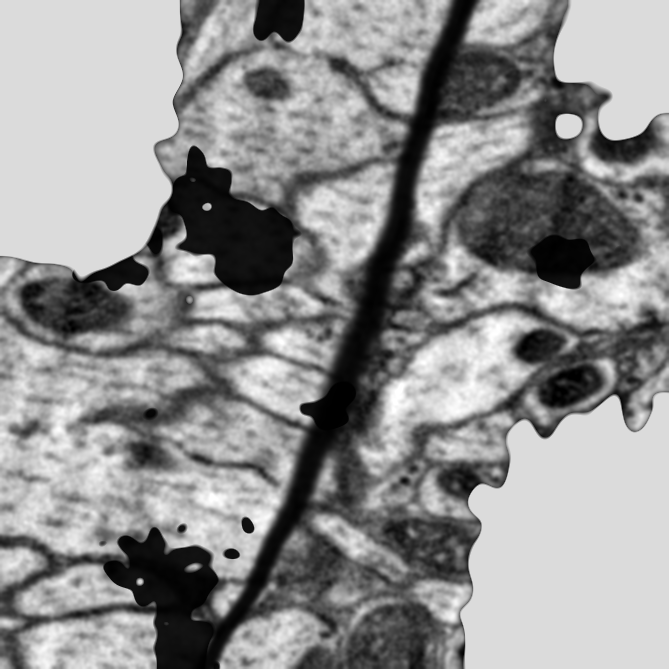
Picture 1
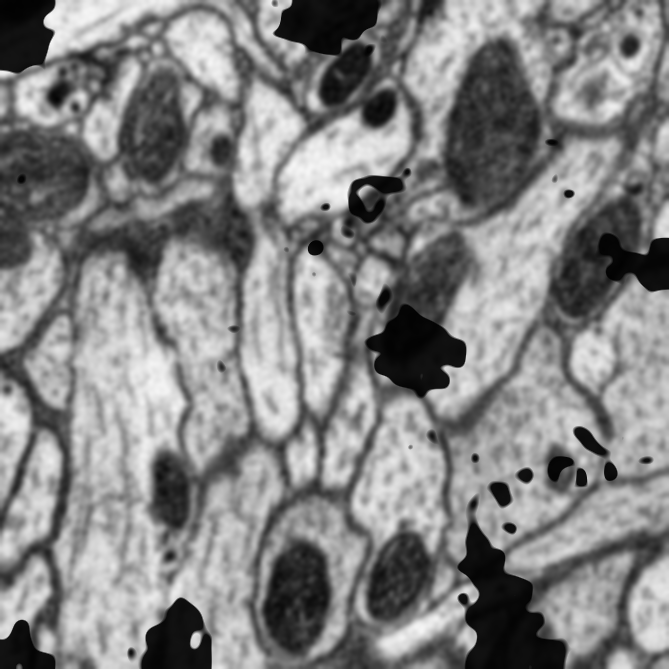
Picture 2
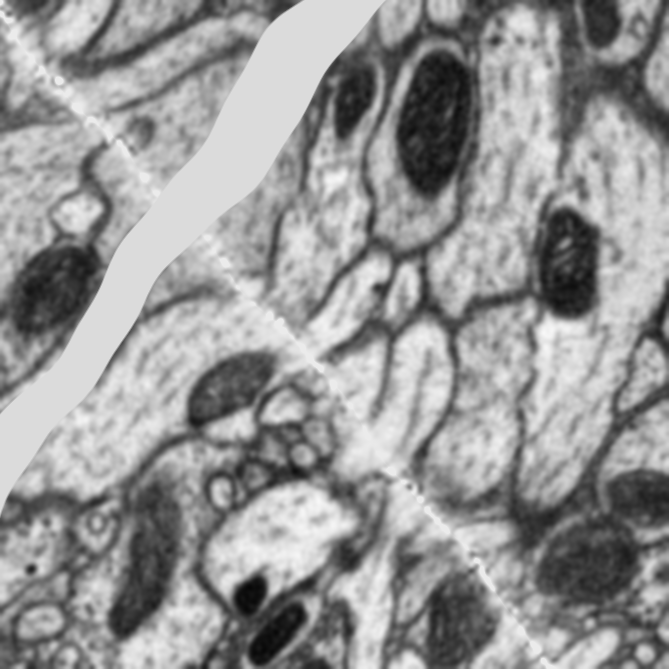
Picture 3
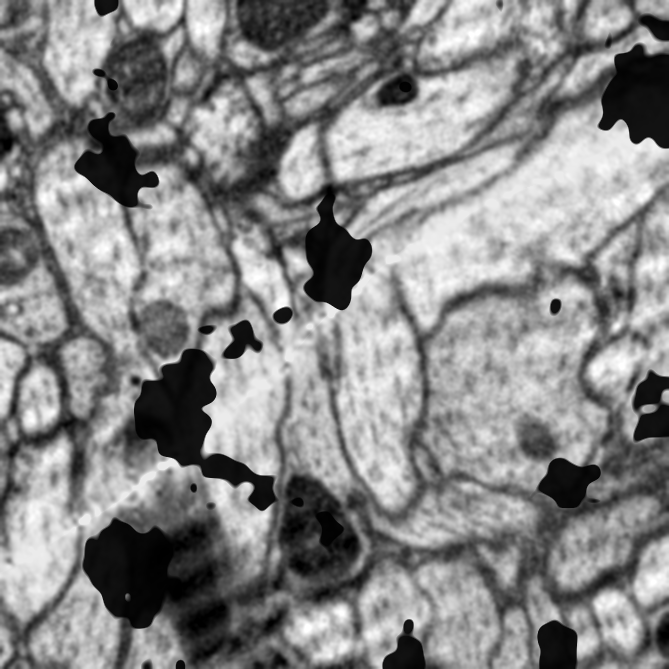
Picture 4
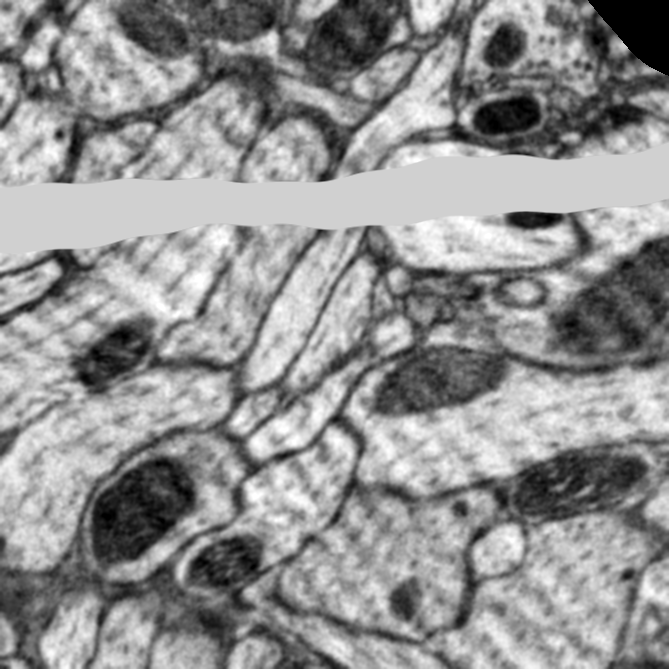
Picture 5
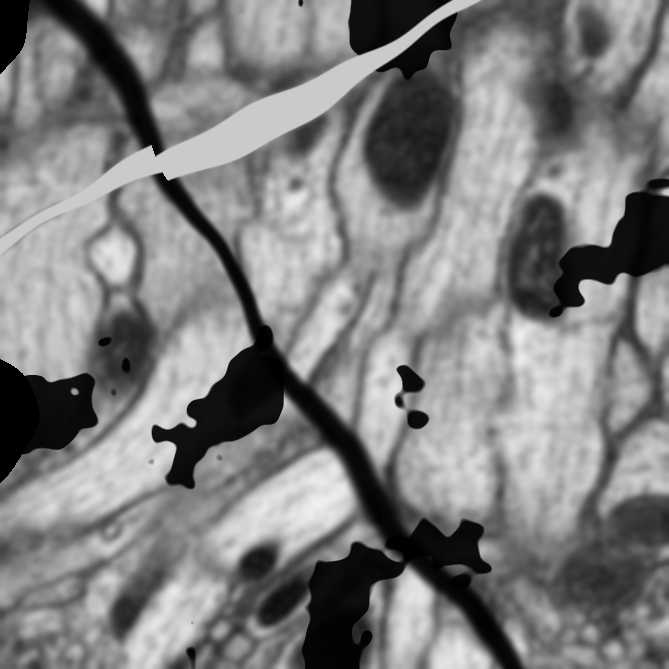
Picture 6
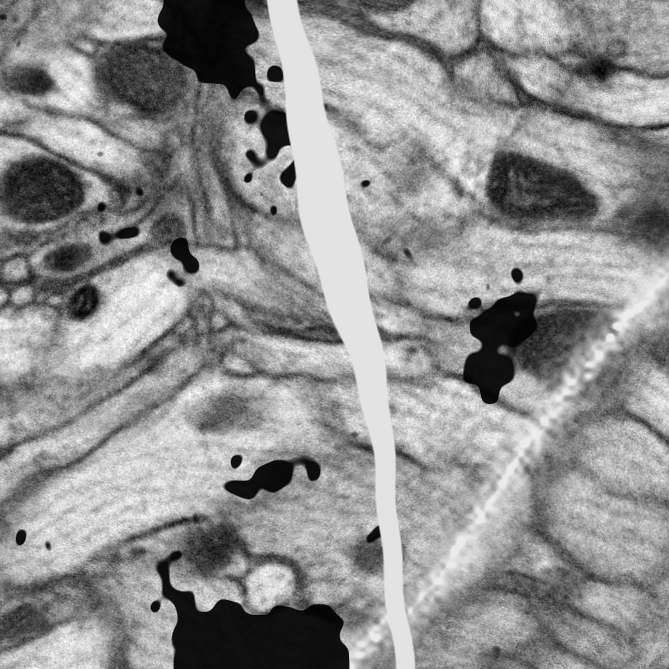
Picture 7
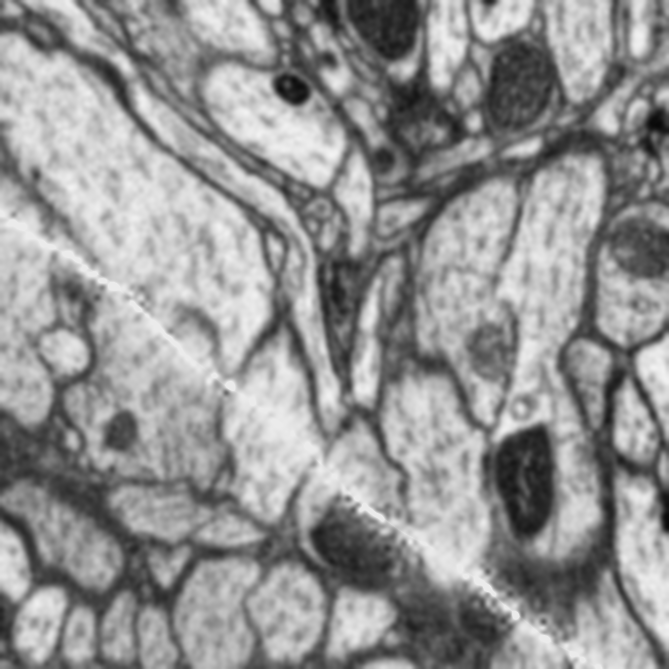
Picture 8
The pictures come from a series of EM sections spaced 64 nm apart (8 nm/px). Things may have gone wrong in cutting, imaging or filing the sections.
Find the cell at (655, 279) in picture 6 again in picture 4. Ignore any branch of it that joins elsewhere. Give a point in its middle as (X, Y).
(38, 405)

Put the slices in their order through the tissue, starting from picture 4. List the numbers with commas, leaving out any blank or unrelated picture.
4, 8, 7, 6, 3, 5, 2, 1

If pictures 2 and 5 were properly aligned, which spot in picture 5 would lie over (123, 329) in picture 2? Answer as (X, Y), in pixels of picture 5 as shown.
(195, 171)

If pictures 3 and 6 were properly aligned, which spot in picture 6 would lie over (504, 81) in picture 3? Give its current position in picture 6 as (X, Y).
(489, 90)

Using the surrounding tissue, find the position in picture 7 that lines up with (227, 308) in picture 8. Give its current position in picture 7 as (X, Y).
(270, 428)

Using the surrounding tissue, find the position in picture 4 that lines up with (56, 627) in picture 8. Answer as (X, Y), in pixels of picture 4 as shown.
(608, 640)

